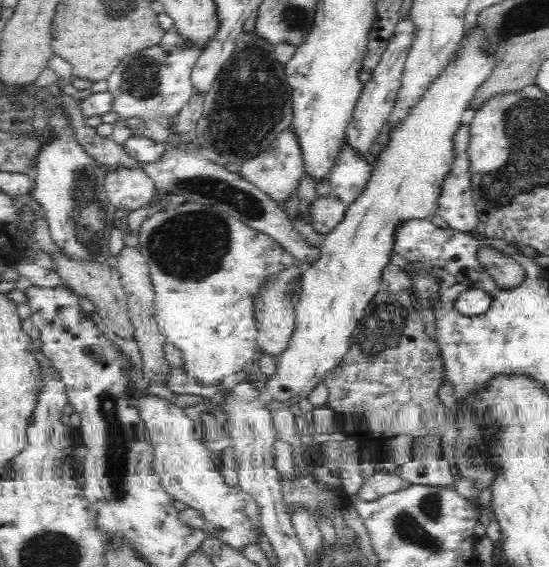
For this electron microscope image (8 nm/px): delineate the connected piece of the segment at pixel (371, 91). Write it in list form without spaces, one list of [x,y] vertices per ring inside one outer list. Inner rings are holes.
[[[408,17],[400,21],[400,23],[395,27],[395,32],[389,39],[387,49],[382,54],[380,63],[376,66],[374,72],[372,72],[371,79],[369,79],[367,83],[363,84],[361,97],[359,97],[359,101],[357,101],[357,105],[355,105],[354,115],[346,129],[348,144],[351,146],[352,151],[355,152],[355,156],[363,157],[366,162],[367,160],[365,159],[365,155],[371,155],[371,152],[369,151],[371,151],[375,139],[379,137],[379,131],[383,129],[383,123],[387,121],[387,118],[390,116],[390,113],[395,106],[396,98],[401,86],[401,72],[403,72],[408,54],[412,47],[412,42],[414,41],[414,32],[415,27],[412,25],[412,22]]]

